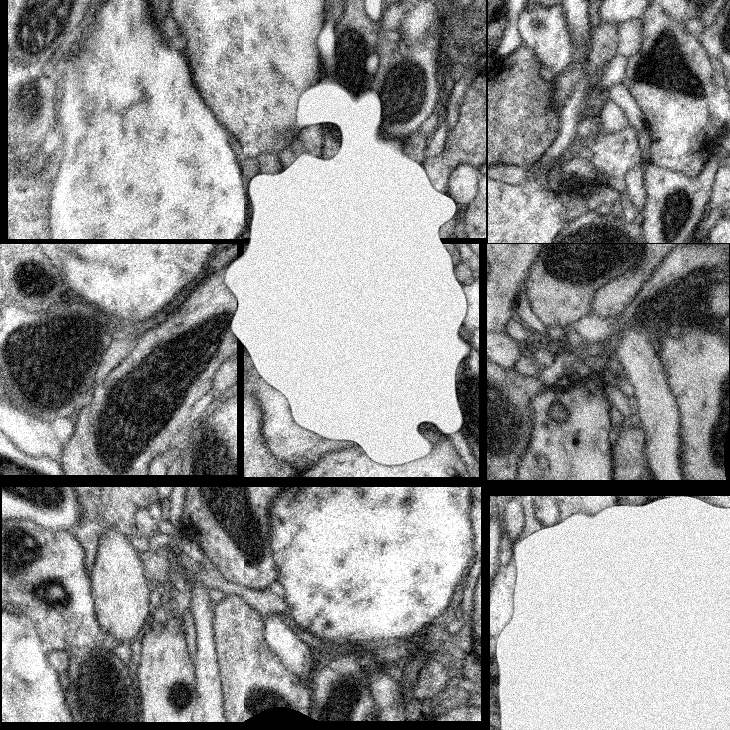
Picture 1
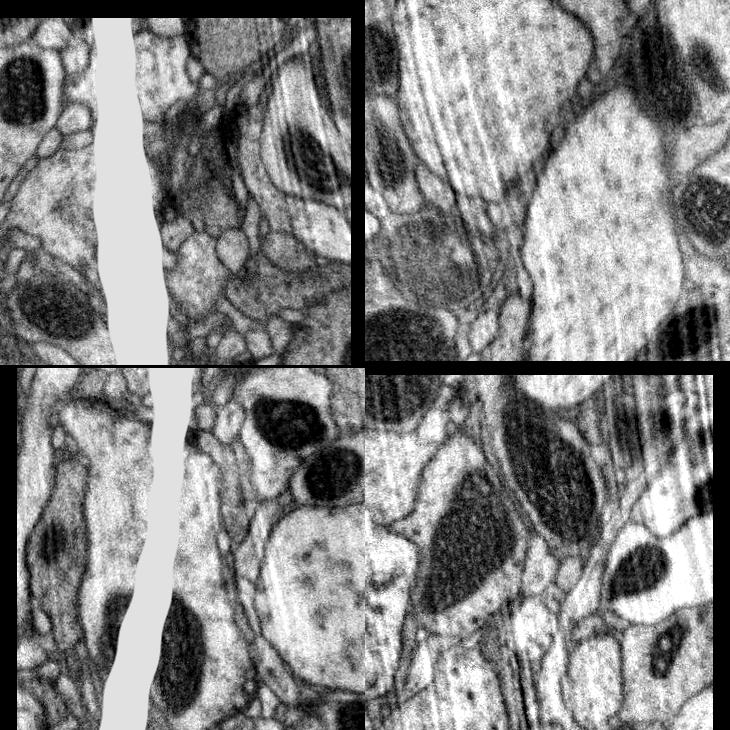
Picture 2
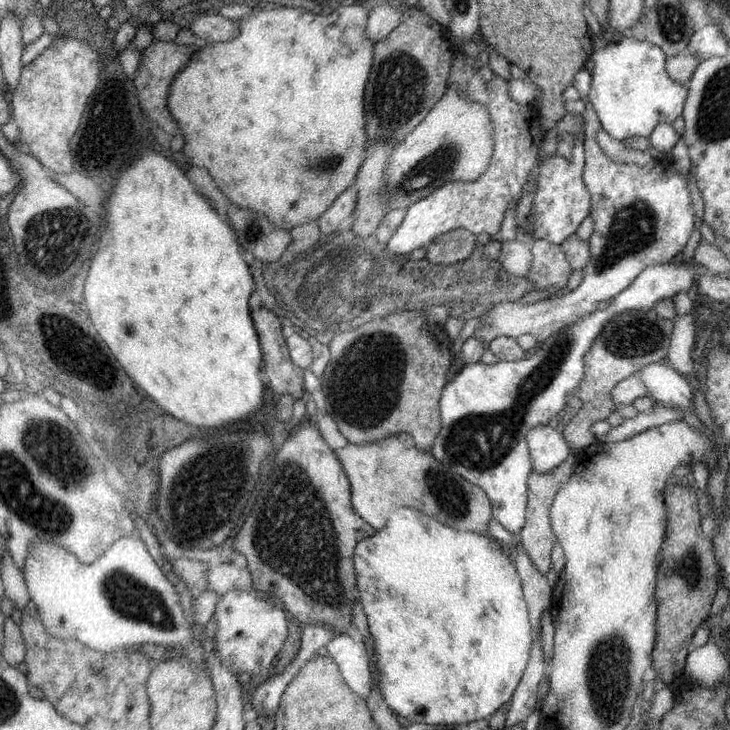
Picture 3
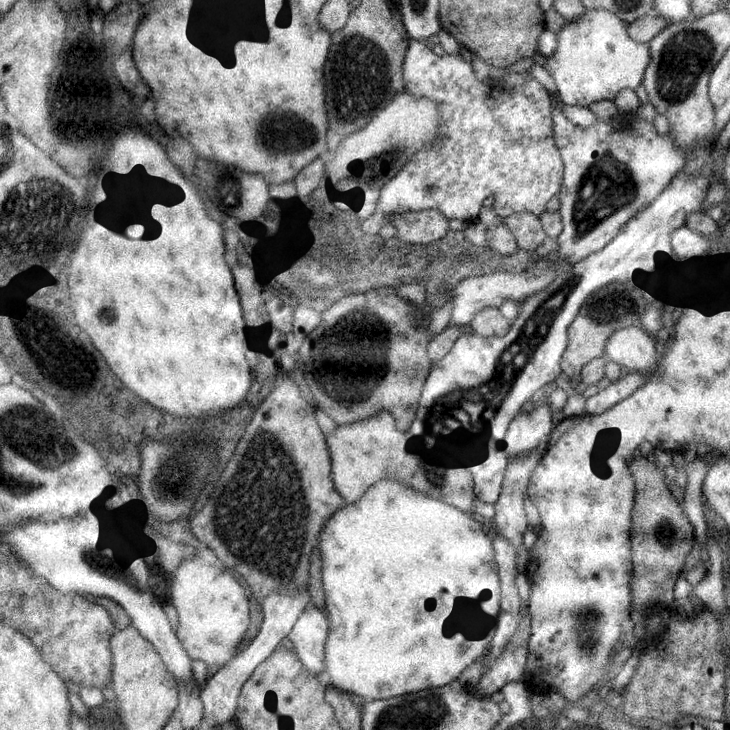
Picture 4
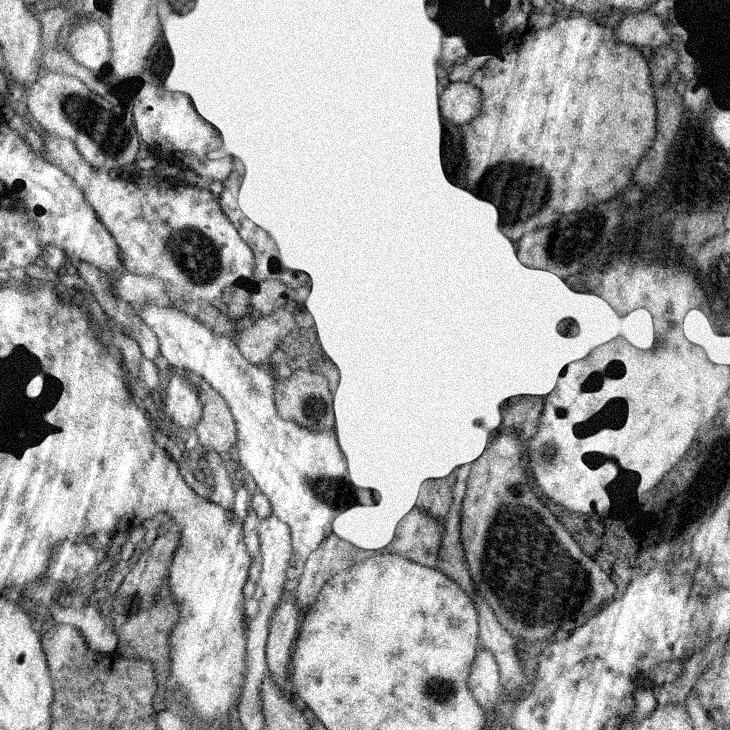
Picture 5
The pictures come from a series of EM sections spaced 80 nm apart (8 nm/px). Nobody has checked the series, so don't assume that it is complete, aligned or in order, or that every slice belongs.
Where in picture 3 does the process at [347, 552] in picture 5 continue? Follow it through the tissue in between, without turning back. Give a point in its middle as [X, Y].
[394, 472]

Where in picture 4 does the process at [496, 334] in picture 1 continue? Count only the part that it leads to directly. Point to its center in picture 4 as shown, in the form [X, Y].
[524, 432]

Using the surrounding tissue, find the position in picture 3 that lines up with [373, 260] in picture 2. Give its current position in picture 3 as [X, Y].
[395, 279]

